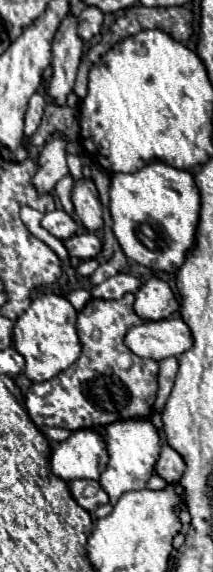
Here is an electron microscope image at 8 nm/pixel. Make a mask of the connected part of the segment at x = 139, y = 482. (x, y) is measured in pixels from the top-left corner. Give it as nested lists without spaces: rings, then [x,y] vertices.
[[[128,419],[108,425],[104,441],[108,445],[110,461],[106,465],[106,471],[100,475],[100,485],[108,493],[110,505],[114,505],[122,493],[146,487],[160,455],[160,433],[150,419]]]

